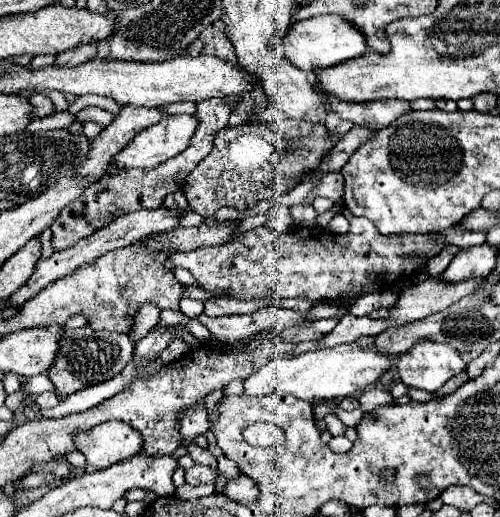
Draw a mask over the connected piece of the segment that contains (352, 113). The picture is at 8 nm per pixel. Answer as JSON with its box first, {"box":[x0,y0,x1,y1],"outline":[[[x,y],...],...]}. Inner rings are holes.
{"box":[326,96,410,130],"outline":[[[326,96],[328,104],[334,112],[340,114],[340,118],[352,120],[354,124],[364,124],[364,126],[372,126],[376,130],[386,128],[390,122],[394,122],[398,116],[410,112],[410,104],[408,102],[392,102],[392,100],[384,100],[384,102],[344,102],[338,100],[334,96]]]}

